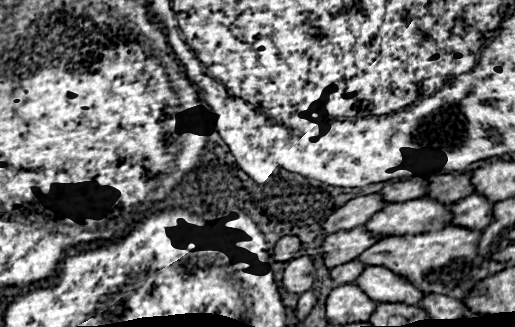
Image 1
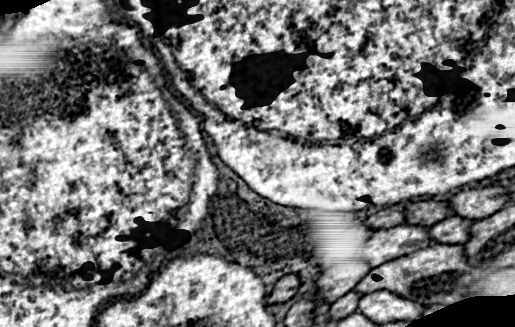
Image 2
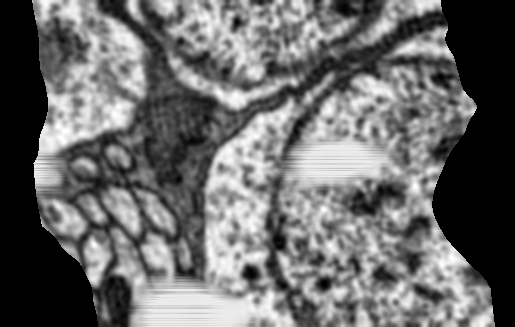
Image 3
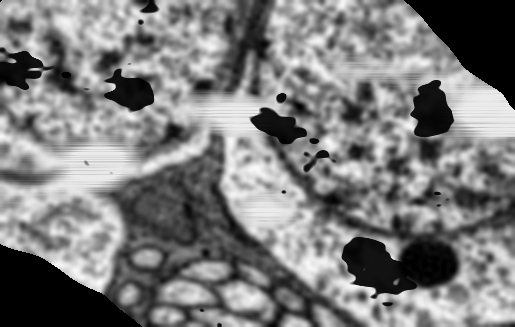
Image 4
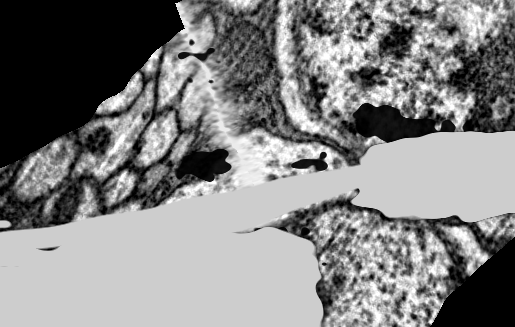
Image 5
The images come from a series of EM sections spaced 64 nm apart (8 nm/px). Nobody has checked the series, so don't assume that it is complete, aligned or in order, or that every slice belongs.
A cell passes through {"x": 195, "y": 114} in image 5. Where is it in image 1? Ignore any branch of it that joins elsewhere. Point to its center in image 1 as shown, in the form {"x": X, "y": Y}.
{"x": 357, "y": 211}

